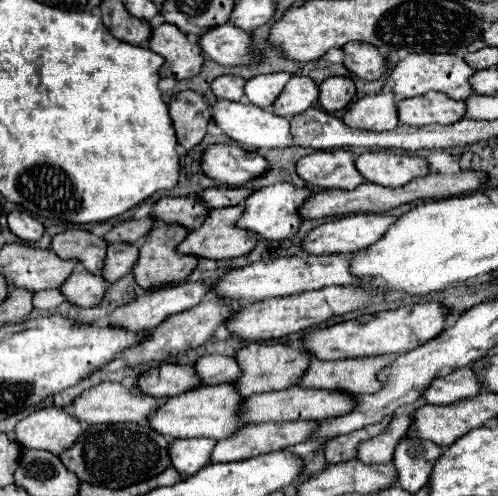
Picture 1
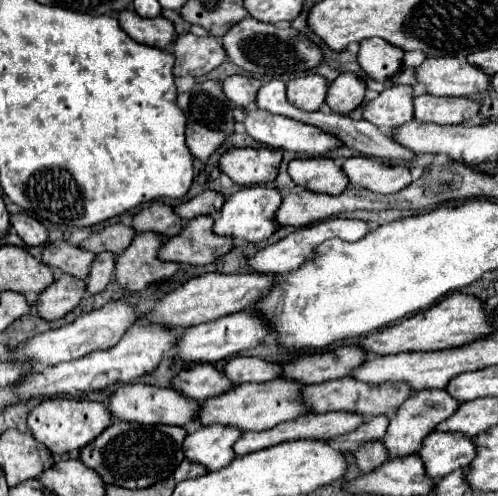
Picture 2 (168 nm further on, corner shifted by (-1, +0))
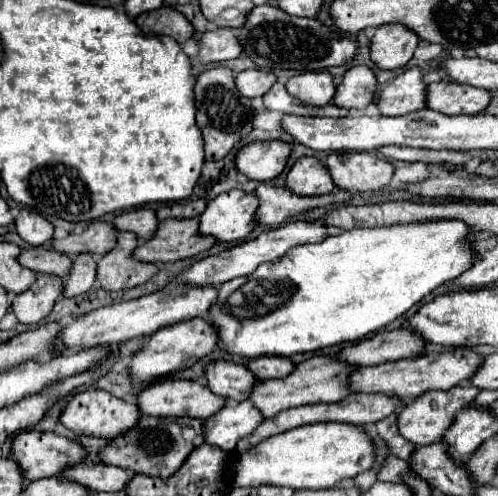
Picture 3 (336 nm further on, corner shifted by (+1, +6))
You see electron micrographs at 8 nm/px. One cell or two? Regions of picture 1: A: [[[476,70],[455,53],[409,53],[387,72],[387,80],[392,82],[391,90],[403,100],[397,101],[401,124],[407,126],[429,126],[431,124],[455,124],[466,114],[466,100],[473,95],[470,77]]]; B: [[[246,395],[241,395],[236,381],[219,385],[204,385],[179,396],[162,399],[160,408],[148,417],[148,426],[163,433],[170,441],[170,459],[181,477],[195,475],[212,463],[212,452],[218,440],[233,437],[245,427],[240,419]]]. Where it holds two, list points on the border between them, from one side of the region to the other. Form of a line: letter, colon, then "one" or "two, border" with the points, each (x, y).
A: two, border (404, 99), (434, 90), (457, 100), (465, 101)
B: two, border (170, 441), (176, 438), (191, 437), (213, 438), (216, 441)

